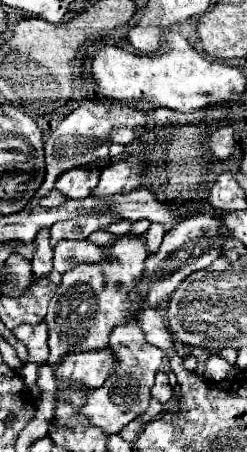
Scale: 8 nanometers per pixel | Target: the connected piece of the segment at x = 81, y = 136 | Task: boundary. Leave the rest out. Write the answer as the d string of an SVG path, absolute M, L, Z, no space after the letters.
M84 102L80 108L72 110L68 116L60 120L60 124L52 130L46 146L46 174L42 186L36 190L36 194L28 200L28 210L34 210L40 206L40 200L54 190L54 184L58 176L74 166L88 166L90 162L104 160L108 156L108 144L130 144L136 136L144 132L144 128L150 124L144 114L140 114L144 106L130 106L130 104L104 104L104 102Z

